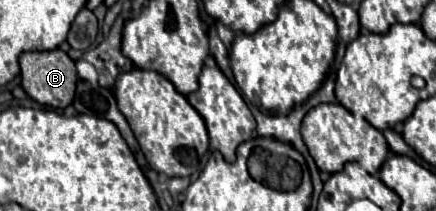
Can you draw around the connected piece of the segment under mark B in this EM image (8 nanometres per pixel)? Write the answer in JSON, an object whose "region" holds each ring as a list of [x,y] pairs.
{"region":[[[60,48],[50,52],[24,52],[20,56],[20,68],[22,68],[22,88],[32,100],[36,100],[42,106],[50,106],[54,110],[64,110],[66,106],[70,106],[70,102],[74,100],[78,74],[74,62],[66,52],[62,52]]]}

